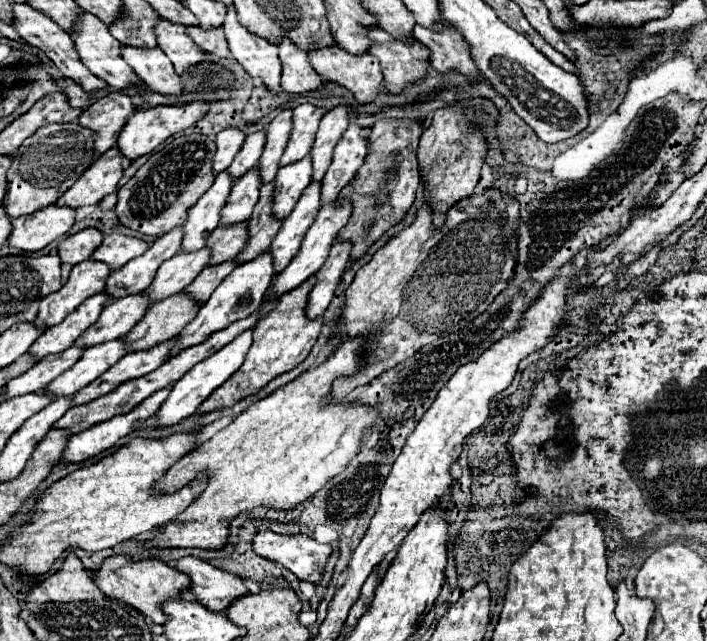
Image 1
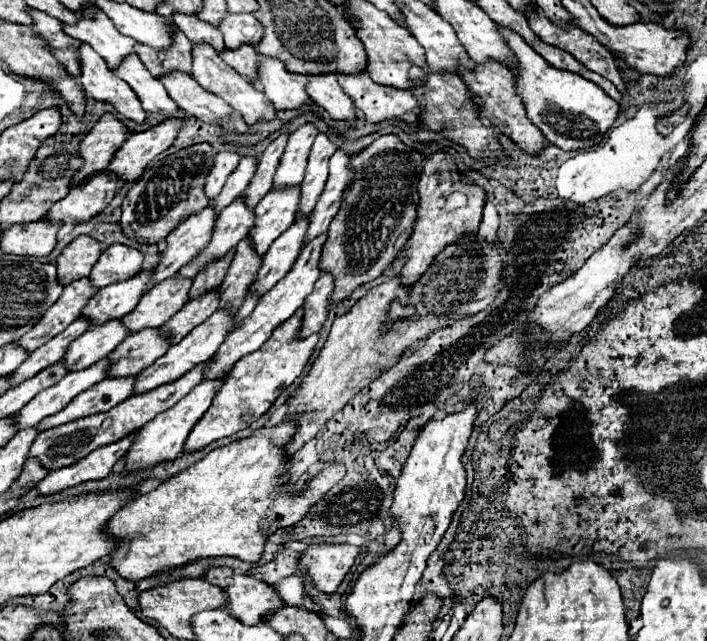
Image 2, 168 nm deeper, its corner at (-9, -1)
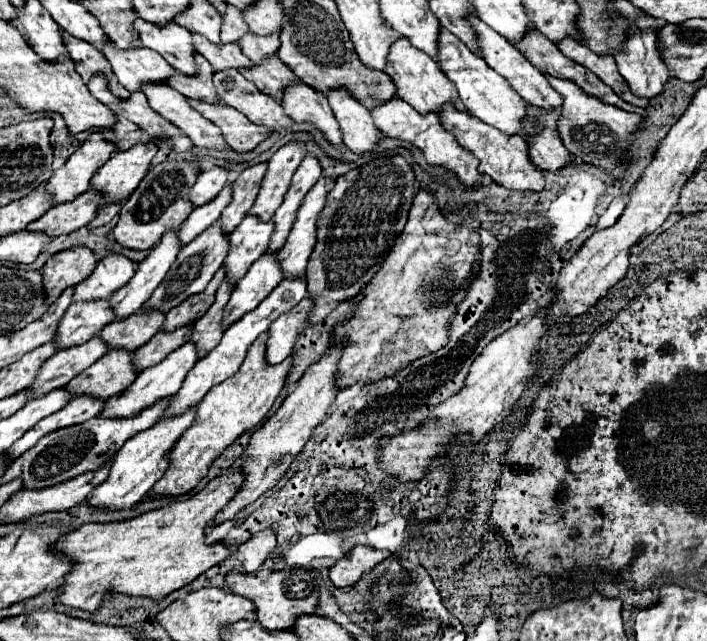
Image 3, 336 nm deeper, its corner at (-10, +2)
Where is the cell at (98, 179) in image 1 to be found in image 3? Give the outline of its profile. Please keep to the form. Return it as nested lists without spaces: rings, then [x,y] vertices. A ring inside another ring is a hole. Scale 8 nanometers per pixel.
[[[86,191],[80,197],[76,197],[72,203],[62,203],[48,209],[40,219],[32,221],[26,229],[48,233],[48,237],[52,239],[60,235],[68,235],[88,225],[96,217],[96,211],[102,205],[104,205],[104,197],[100,193]]]

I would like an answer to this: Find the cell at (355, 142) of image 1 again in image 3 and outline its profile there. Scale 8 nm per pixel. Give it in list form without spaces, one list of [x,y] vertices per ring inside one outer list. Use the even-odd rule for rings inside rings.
[[[322,177],[304,197],[296,213],[296,225],[292,225],[286,245],[278,251],[278,263],[282,267],[284,279],[296,279],[304,275],[308,257],[316,243],[316,219],[326,205],[326,195],[328,183]]]

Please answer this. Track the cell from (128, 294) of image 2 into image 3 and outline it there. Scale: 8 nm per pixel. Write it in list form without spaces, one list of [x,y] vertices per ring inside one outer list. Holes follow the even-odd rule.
[[[88,301],[88,303],[72,303],[64,317],[60,319],[60,327],[56,329],[54,345],[56,349],[76,347],[86,343],[94,335],[114,319],[114,311],[108,307],[108,301]]]

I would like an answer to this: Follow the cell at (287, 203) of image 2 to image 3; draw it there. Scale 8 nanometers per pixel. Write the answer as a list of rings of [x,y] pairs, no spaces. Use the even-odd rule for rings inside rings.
[[[246,215],[244,221],[232,231],[230,239],[230,249],[228,249],[228,257],[224,259],[224,273],[230,285],[236,285],[246,271],[250,269],[250,265],[264,255],[270,235],[274,231],[274,223],[268,221],[260,221],[254,215]]]

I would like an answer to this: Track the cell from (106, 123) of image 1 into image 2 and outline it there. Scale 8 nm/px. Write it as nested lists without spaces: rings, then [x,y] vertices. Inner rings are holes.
[[[105,112],[81,142],[79,154],[85,158],[85,164],[75,174],[73,180],[83,182],[85,178],[105,170],[107,164],[111,162],[113,154],[127,140],[127,134],[129,134],[129,130],[125,128],[125,124],[121,120],[117,120],[113,114]]]

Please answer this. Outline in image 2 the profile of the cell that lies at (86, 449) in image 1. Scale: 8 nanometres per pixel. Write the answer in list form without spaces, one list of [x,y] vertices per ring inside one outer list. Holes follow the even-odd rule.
[[[131,432],[131,436],[125,436],[123,440],[117,440],[115,444],[107,444],[103,448],[97,448],[95,452],[87,454],[85,460],[79,460],[79,464],[71,464],[67,468],[59,468],[55,472],[49,472],[37,484],[37,488],[41,490],[41,494],[53,494],[57,490],[75,486],[79,482],[107,476],[111,472],[113,464],[129,450],[129,446],[135,440],[135,434],[137,432]]]

